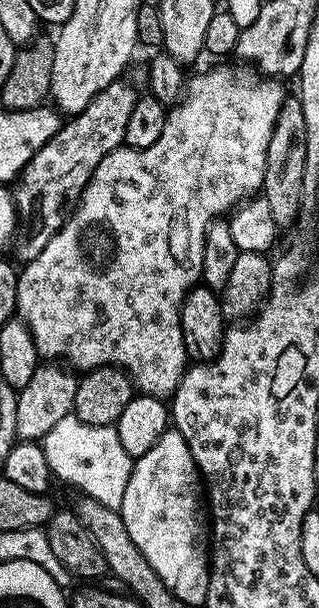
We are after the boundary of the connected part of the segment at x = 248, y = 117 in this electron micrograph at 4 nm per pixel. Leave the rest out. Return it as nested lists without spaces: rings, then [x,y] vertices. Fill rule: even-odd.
[[[223,62],[220,68],[215,68],[212,72],[203,72],[200,76],[195,76],[186,81],[185,91],[178,104],[174,105],[168,111],[167,121],[165,122],[165,130],[161,130],[161,138],[157,138],[157,142],[153,142],[153,146],[148,148],[128,148],[120,146],[112,150],[109,154],[105,154],[105,158],[101,158],[101,162],[97,166],[97,170],[93,170],[93,178],[89,178],[89,182],[85,186],[85,190],[77,198],[77,203],[72,207],[67,220],[63,224],[63,228],[57,234],[53,234],[53,238],[49,238],[49,246],[45,246],[45,250],[41,250],[41,254],[37,254],[37,258],[26,261],[22,265],[19,272],[19,281],[17,282],[17,316],[26,324],[27,329],[33,334],[33,342],[37,346],[40,357],[47,362],[66,362],[72,369],[75,370],[90,370],[93,368],[100,368],[106,364],[114,364],[115,367],[123,369],[128,376],[131,377],[132,385],[142,395],[158,396],[160,398],[170,398],[175,395],[177,386],[181,382],[184,372],[189,367],[189,357],[185,350],[185,338],[181,338],[181,306],[183,299],[187,297],[188,292],[200,283],[203,274],[203,251],[205,250],[205,236],[207,234],[207,227],[211,225],[213,220],[226,217],[228,213],[239,207],[244,200],[254,197],[256,193],[263,187],[263,179],[265,178],[265,154],[269,150],[269,138],[273,138],[273,126],[277,126],[277,114],[281,114],[281,106],[285,99],[285,91],[278,79],[268,78],[260,74],[254,67],[239,66],[243,68],[234,68],[233,65],[227,64],[231,62]]]

